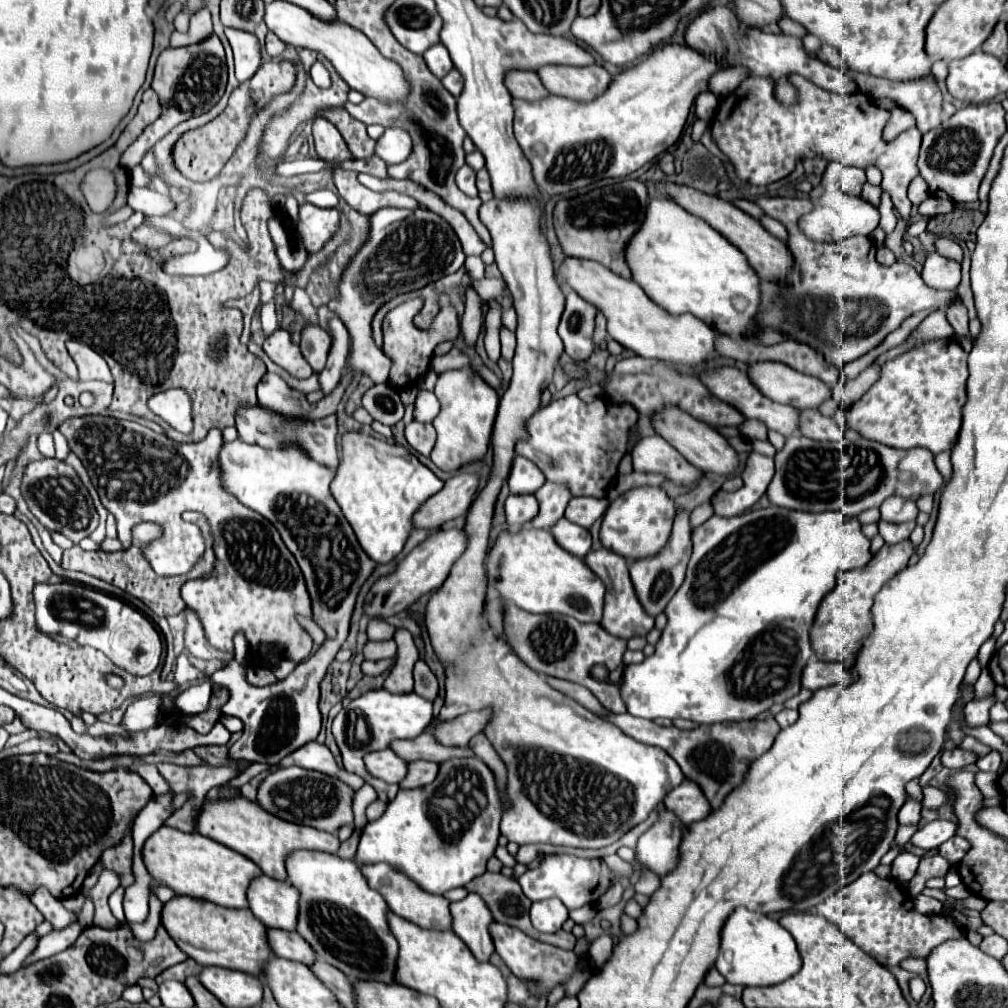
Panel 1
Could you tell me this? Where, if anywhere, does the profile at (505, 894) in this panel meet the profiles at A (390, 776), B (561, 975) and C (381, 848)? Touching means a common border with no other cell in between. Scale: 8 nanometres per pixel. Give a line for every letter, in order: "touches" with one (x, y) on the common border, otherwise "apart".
A: apart
B: touches (513, 926)
C: touches (473, 879)

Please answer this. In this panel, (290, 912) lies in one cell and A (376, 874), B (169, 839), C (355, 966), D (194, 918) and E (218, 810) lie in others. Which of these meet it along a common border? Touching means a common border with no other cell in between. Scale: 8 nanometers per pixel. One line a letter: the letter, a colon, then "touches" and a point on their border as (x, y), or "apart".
A: apart
B: touches (247, 889)
C: touches (297, 903)
D: touches (255, 917)
E: touches (273, 877)

